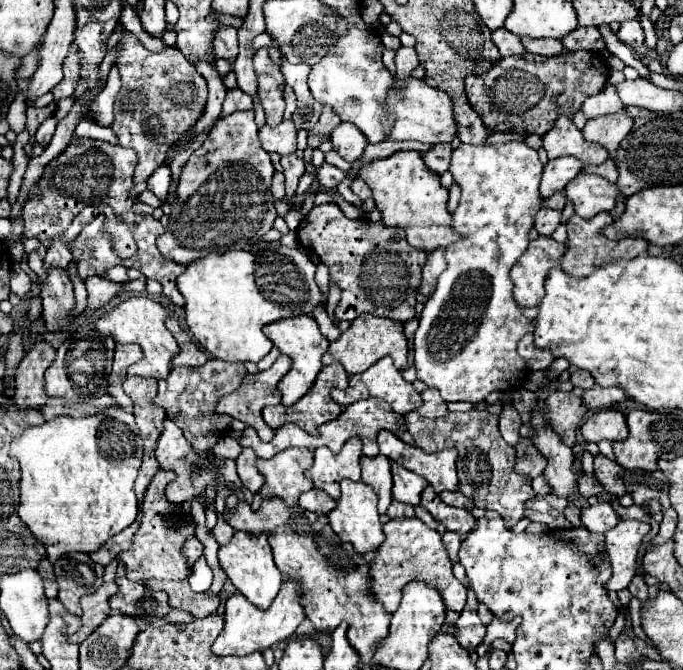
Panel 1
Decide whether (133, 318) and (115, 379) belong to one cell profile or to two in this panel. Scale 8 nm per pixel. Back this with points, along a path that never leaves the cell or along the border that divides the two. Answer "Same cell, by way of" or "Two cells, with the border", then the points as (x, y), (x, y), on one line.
Two cells, with the border (116, 344), (136, 343), (141, 346), (143, 358), (139, 362), (133, 363), (127, 369), (128, 375)

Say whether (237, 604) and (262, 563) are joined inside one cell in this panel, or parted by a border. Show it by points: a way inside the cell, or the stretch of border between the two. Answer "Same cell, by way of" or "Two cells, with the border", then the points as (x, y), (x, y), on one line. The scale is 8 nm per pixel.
Two cells, with the border (236, 592), (242, 593), (244, 596)

